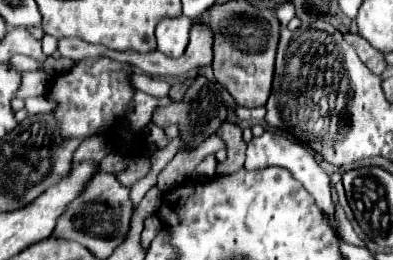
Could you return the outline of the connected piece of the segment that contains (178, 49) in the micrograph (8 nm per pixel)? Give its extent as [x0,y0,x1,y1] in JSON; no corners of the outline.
[155,16,191,58]

